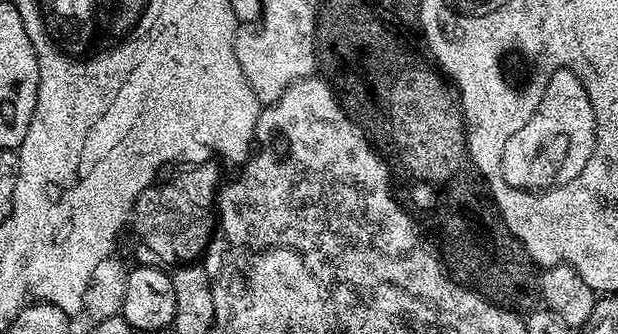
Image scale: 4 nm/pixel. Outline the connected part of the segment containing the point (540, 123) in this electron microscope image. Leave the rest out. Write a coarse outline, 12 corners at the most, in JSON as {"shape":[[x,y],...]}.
{"shape":[[569,67],[505,151],[512,188],[574,181],[594,149],[593,106]]}

